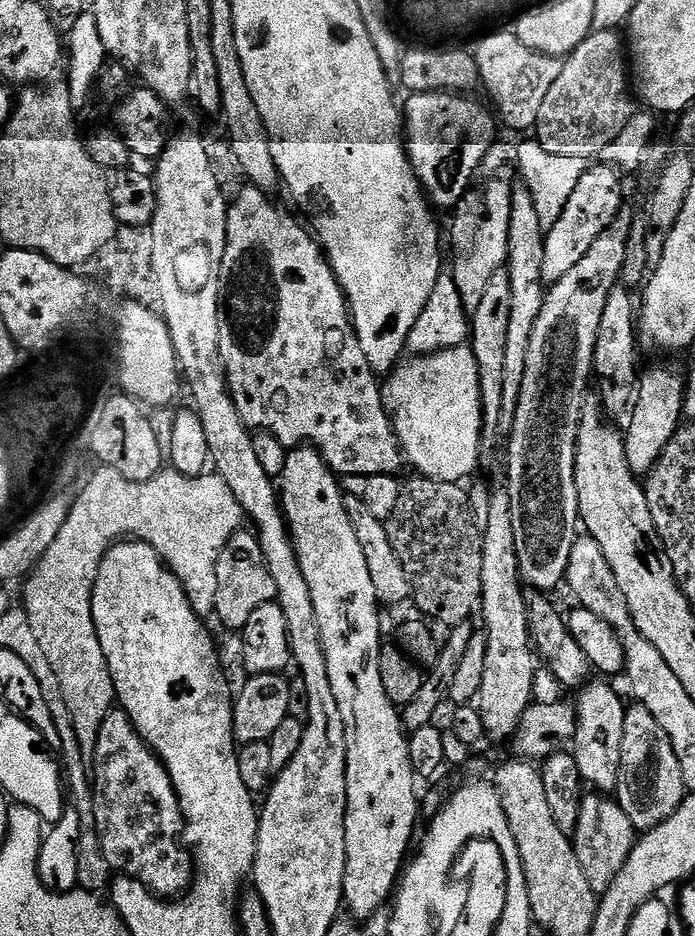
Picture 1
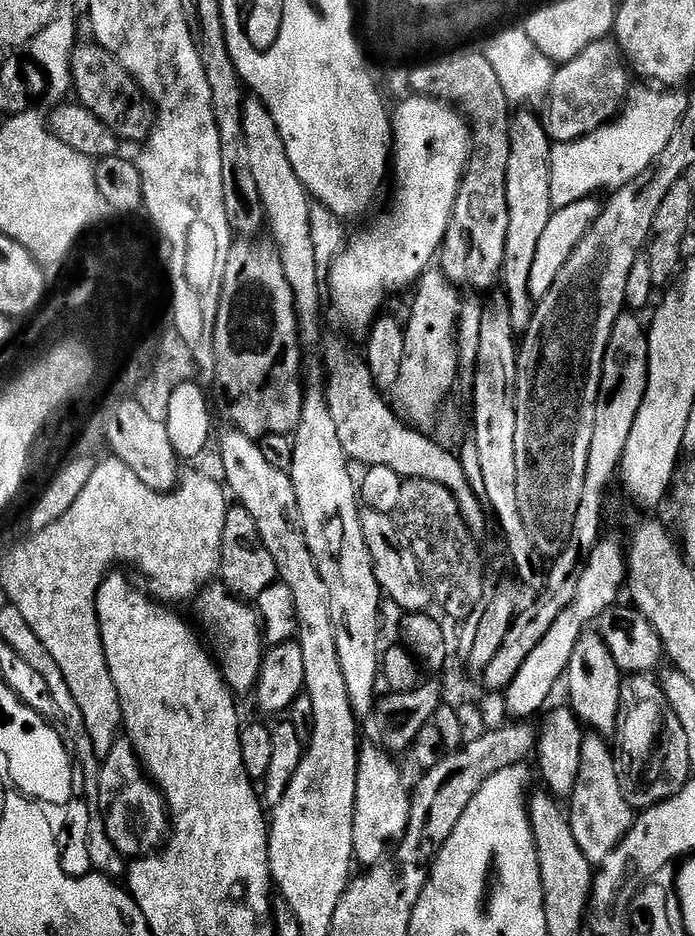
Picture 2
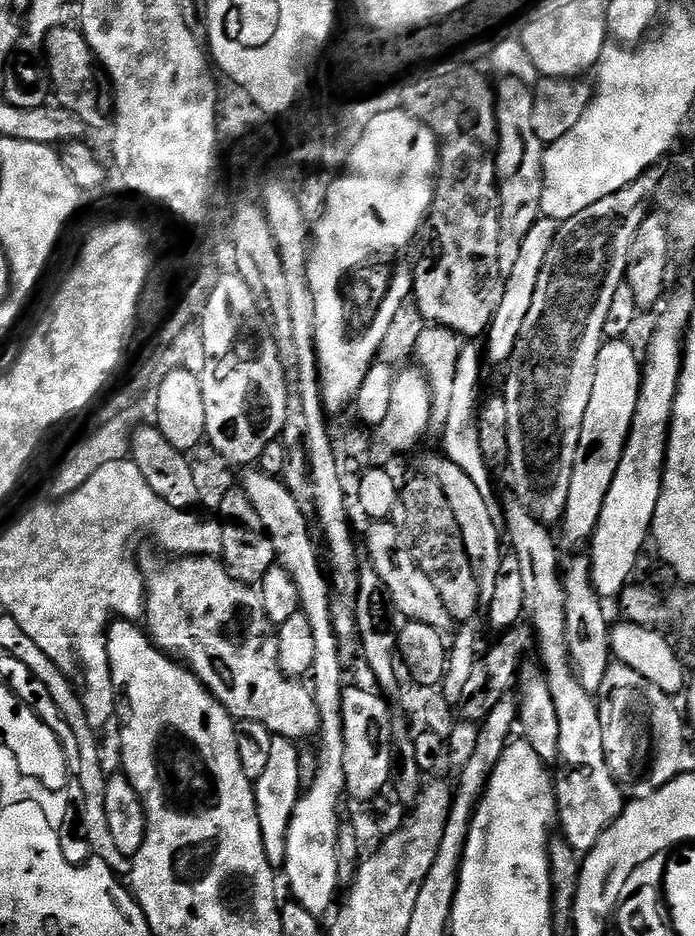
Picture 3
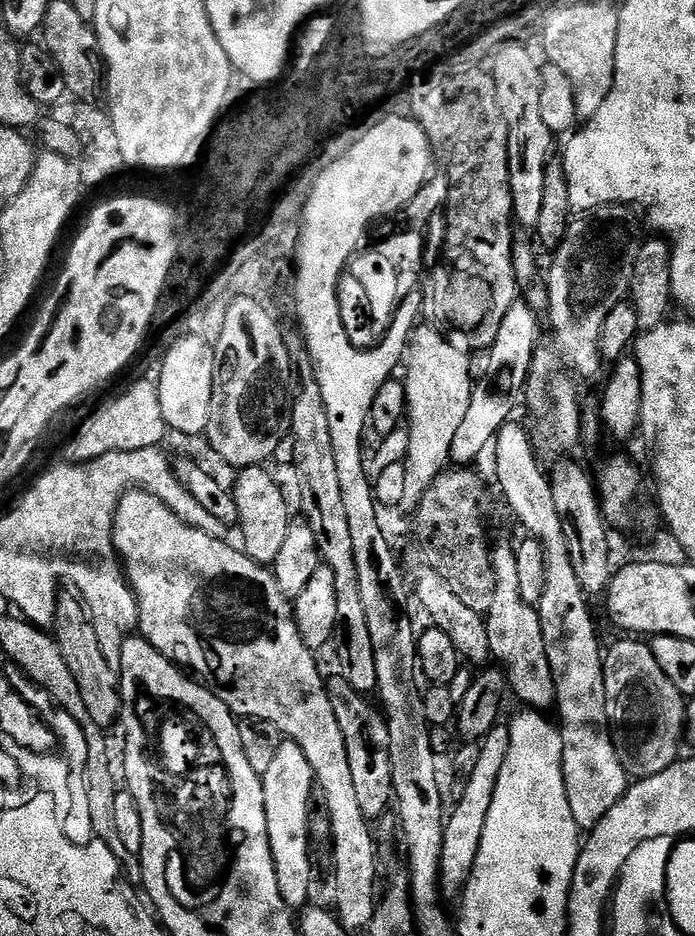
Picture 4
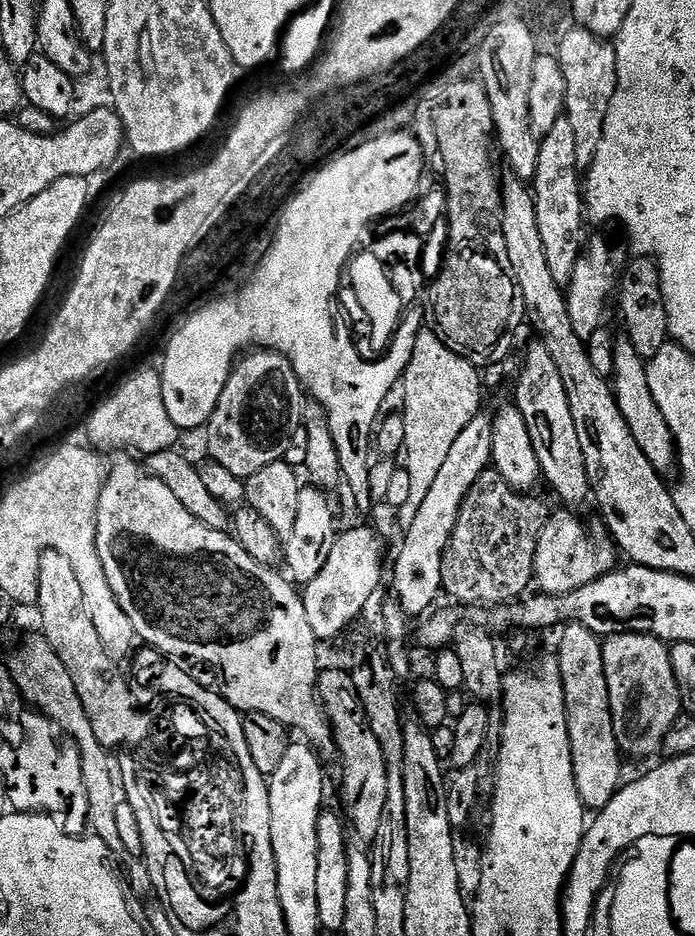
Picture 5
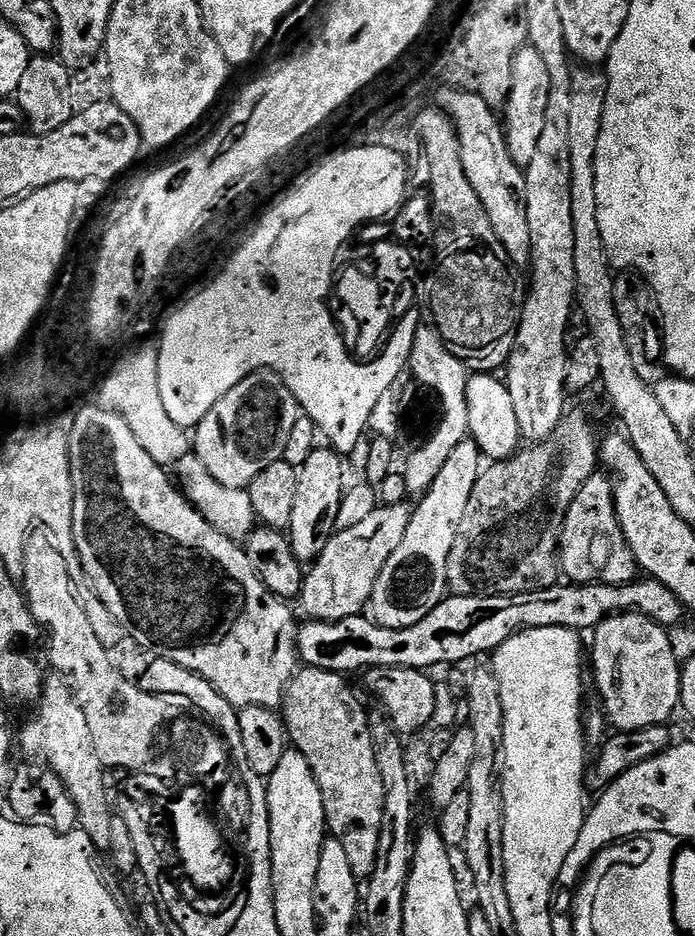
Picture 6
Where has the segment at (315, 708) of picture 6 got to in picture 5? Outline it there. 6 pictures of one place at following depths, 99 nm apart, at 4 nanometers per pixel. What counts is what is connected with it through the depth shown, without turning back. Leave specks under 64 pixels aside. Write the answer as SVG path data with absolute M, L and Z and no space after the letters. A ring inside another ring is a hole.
M328 668L324 672L323 669L316 677L316 694L336 740L338 760L344 763L344 781L340 784L343 815L351 831L353 828L364 842L371 842L376 839L378 825L382 823L382 810L386 807L388 775L382 746L378 746L378 738L374 738L374 731L367 724L367 716L348 670Z

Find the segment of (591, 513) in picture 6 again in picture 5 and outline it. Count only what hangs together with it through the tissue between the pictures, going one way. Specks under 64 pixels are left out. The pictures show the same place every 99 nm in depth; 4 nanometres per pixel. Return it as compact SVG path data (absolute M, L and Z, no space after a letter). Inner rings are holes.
M553 511L549 515L548 521L544 524L542 534L538 538L538 550L534 558L534 570L532 571L534 584L545 596L561 596L567 592L578 590L582 586L586 586L590 582L602 578L606 573L613 571L618 564L618 561L616 561L616 556L618 557L616 542L608 535L608 529L604 527L603 523L583 524L572 513L575 511L560 511L564 512Z

